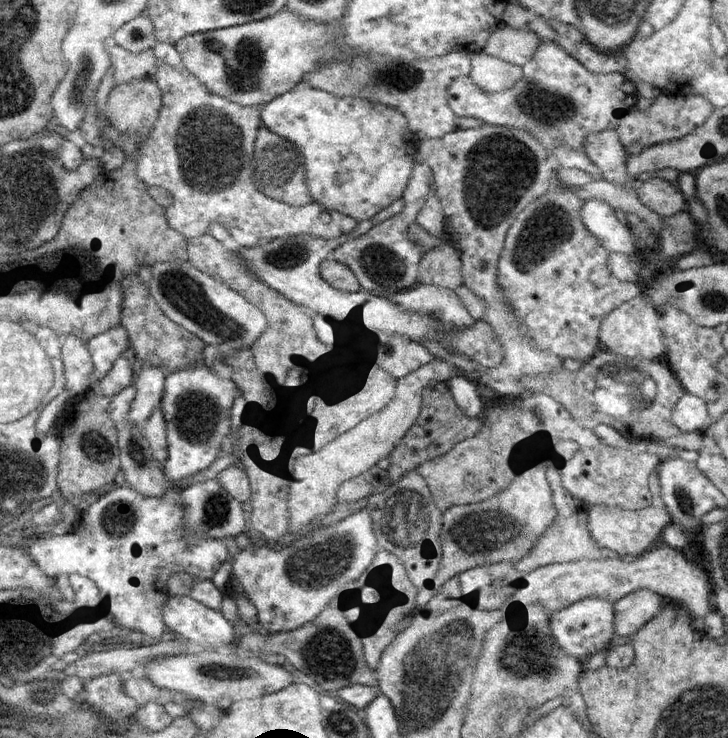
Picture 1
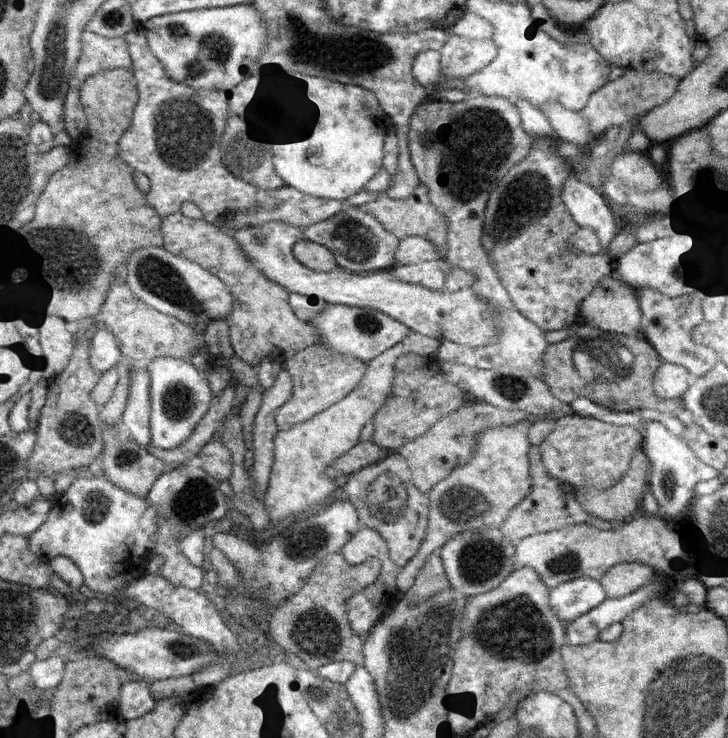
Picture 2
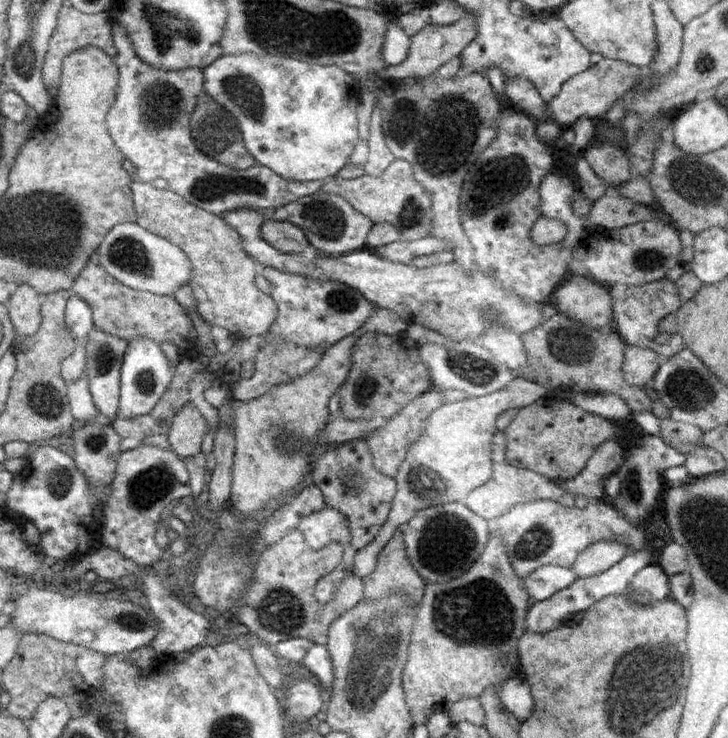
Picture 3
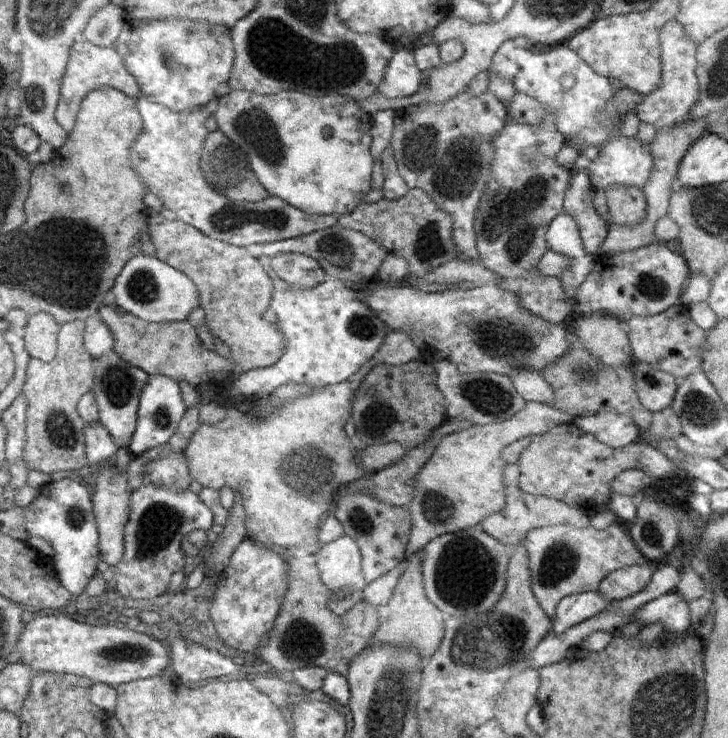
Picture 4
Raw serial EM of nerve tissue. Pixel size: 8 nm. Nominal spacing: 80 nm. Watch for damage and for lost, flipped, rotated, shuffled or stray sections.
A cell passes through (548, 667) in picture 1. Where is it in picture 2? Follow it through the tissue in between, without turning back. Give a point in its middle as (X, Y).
(510, 638)

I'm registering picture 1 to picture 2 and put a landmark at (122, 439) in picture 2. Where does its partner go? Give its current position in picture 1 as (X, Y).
(142, 456)

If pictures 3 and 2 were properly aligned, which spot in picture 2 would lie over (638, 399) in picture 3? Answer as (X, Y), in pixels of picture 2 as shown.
(671, 412)

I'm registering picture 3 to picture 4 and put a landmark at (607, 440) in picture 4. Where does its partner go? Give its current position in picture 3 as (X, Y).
(590, 413)

